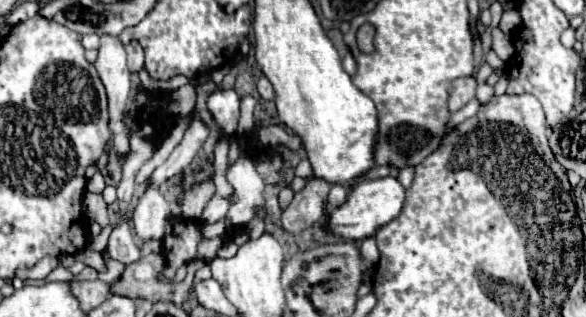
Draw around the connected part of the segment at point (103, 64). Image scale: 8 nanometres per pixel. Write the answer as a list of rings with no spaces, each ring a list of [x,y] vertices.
[[[102,36],[98,58],[94,62],[100,80],[108,92],[110,104],[110,130],[114,132],[114,150],[118,154],[128,152],[130,144],[126,138],[126,126],[122,118],[126,114],[126,104],[130,100],[130,72],[126,66],[126,50],[120,38],[116,36]]]

